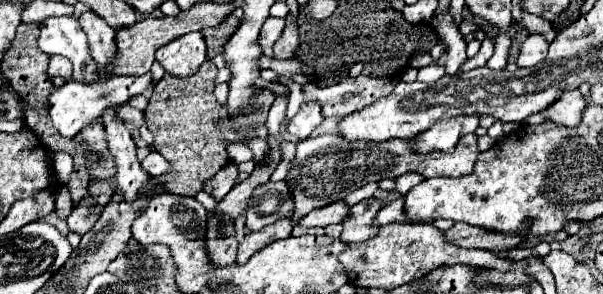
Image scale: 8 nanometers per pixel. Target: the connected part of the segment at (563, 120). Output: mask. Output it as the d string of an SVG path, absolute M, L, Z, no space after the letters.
M579 89L567 91L551 107L527 117L525 123L537 125L537 123L553 121L553 123L559 123L559 125L565 125L565 127L577 127L583 119L585 107L587 107L587 103L585 103L585 97L581 95Z

